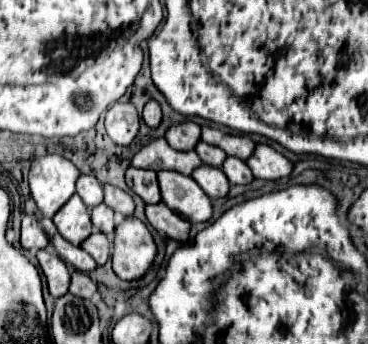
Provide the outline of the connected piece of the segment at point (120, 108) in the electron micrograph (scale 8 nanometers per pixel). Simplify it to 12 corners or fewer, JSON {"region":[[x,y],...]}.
{"region":[[115,103],[105,129],[117,145],[131,145],[139,113],[131,103]]}

